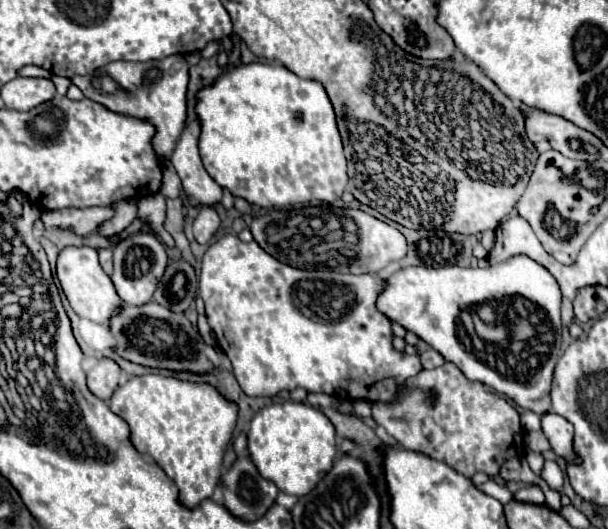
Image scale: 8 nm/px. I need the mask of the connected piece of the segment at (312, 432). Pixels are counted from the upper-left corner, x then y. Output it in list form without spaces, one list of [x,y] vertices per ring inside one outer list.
[[[279,402],[265,406],[255,414],[249,428],[249,454],[261,470],[261,476],[293,496],[309,494],[317,482],[331,470],[337,458],[335,428],[319,410],[303,402]]]

